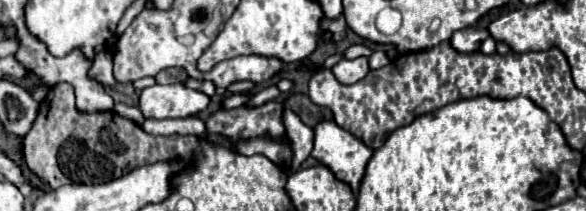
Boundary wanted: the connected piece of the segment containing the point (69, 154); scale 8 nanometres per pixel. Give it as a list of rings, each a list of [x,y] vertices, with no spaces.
[[[58,83],[40,103],[38,117],[24,137],[24,159],[42,181],[56,189],[66,183],[108,183],[142,165],[186,159],[196,147],[196,135],[154,137],[114,111],[84,115],[74,105],[74,89]]]

